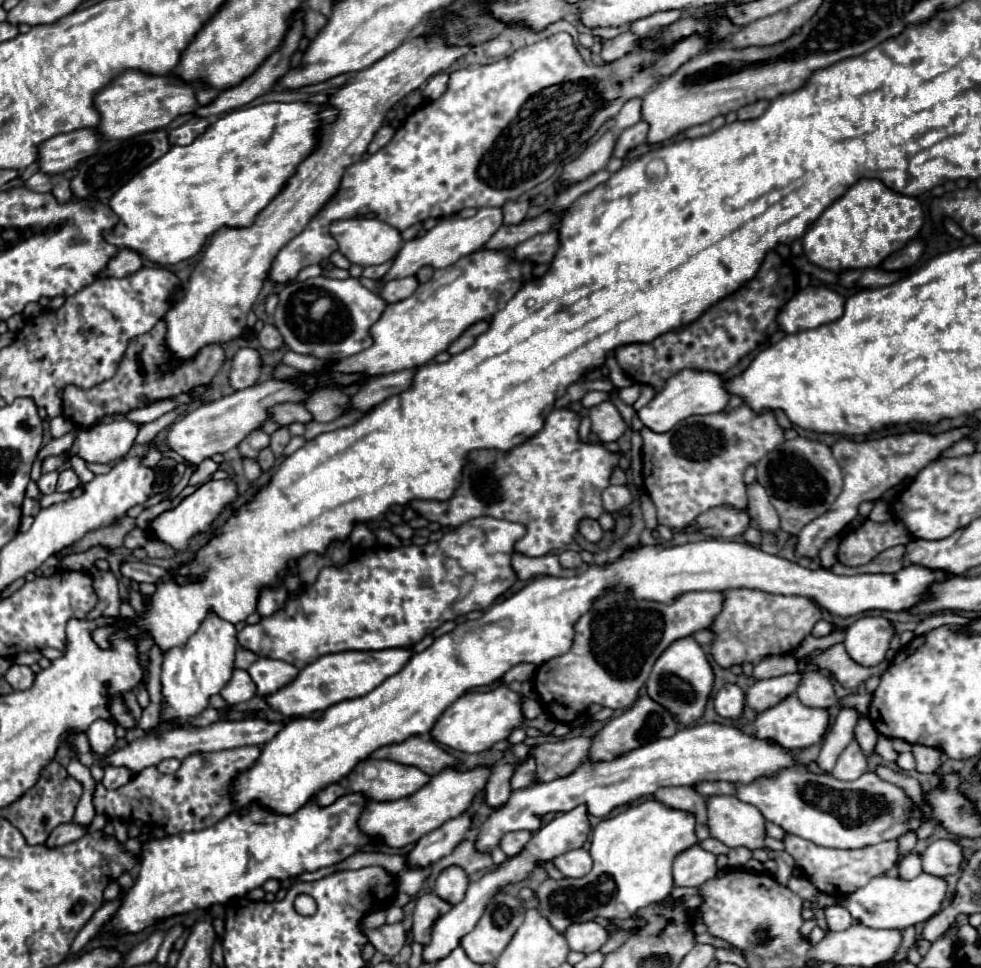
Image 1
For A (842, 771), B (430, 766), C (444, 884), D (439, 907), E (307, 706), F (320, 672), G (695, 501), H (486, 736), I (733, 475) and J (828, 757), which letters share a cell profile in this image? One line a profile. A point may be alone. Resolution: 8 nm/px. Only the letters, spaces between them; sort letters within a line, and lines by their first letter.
A
B
C
D
E F
G I
H
J

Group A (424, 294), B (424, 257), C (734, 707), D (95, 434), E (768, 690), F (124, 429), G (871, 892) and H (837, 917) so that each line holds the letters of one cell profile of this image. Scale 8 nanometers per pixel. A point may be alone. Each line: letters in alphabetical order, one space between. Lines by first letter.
A
B
C
D F
E
G
H

